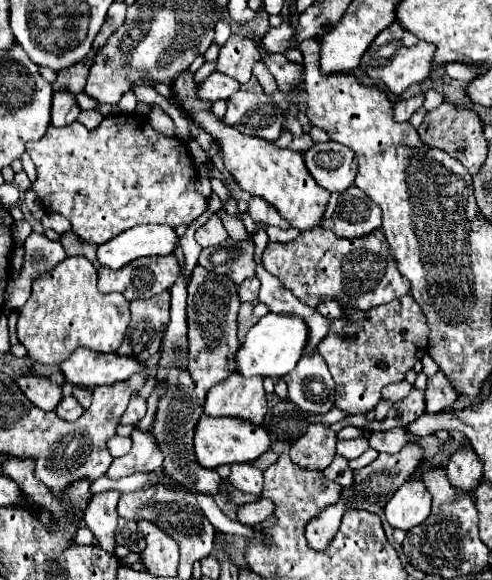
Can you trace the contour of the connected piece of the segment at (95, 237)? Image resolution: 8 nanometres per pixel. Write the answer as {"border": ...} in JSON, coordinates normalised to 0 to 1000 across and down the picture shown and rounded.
{"border":[[[224,198],[191,222],[175,222],[159,209],[134,219],[98,219],[81,243],[53,247],[53,264],[73,284],[77,309],[65,326],[81,340],[89,360],[142,378],[146,398],[163,412],[195,422],[207,422],[248,398],[293,384],[362,391],[370,384],[394,381],[419,360],[419,343],[394,326],[398,291],[378,247],[362,236],[329,233],[297,209],[256,209],[248,202]]]}

